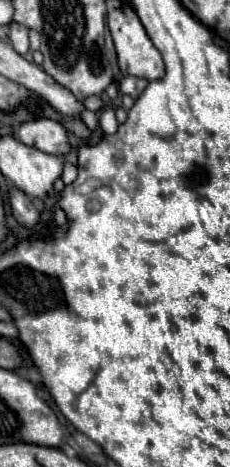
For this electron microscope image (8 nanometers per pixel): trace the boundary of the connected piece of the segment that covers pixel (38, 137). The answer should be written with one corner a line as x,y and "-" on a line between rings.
36,119
22,123
18,129
18,139
28,147
50,155
68,155
72,149
66,129
52,119

